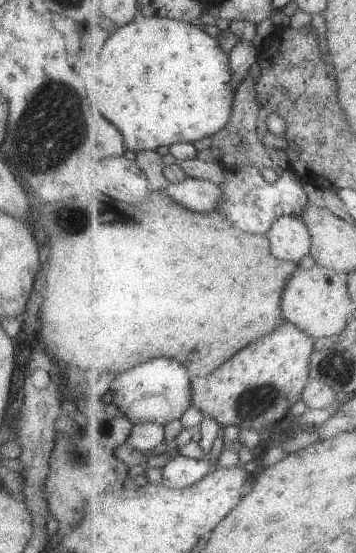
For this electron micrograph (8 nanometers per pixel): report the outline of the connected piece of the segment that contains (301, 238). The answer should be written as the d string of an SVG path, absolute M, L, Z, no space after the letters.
M300 214L283 215L277 219L268 237L273 255L281 261L298 263L311 251L312 235Z

